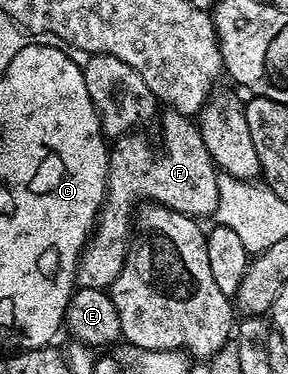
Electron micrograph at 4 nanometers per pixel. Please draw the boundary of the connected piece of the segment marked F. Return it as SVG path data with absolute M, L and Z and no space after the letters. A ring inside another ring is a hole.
M170 108L160 114L160 121L161 149L156 149L147 138L137 137L141 135L126 135L112 142L108 192L105 193L105 202L97 217L93 235L77 265L77 283L80 287L108 290L115 283L119 271L123 271L131 248L133 201L148 199L194 219L202 219L208 213L210 216L217 212L220 174L213 156L209 154L207 143L203 143L200 124L192 116Z

